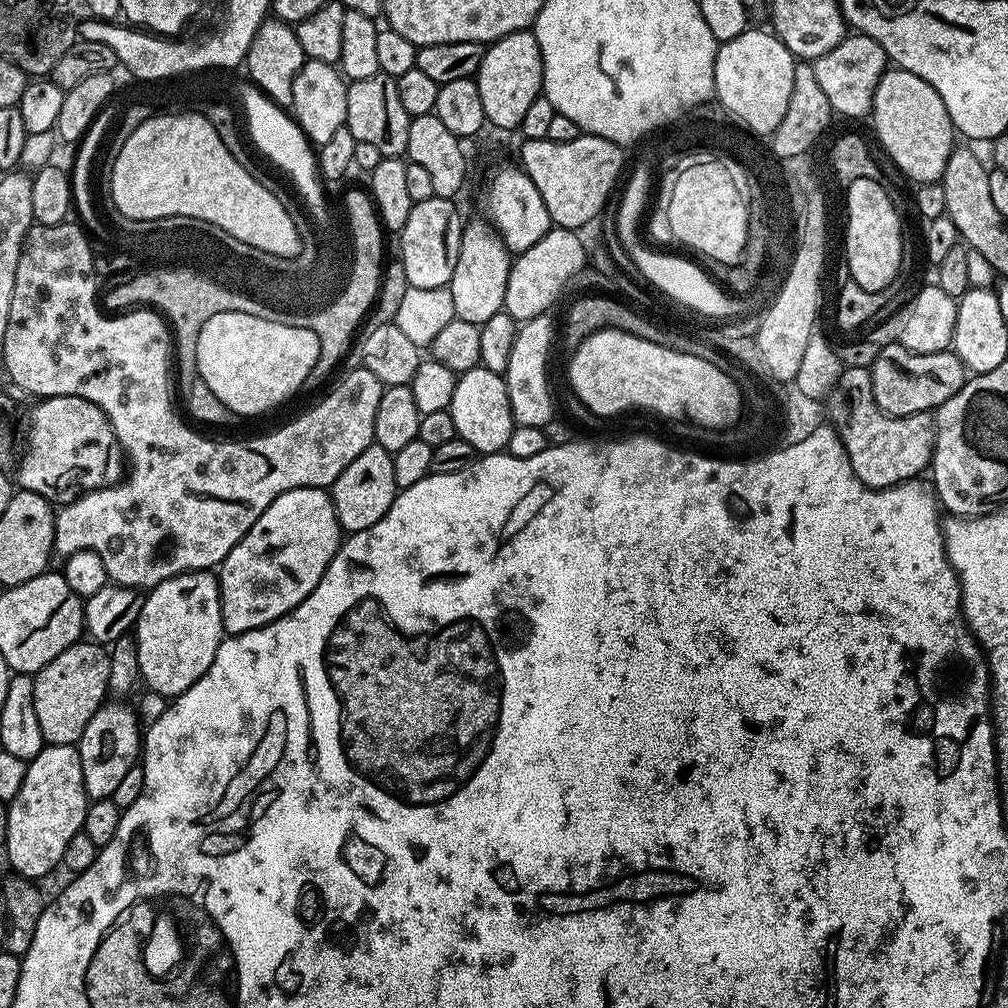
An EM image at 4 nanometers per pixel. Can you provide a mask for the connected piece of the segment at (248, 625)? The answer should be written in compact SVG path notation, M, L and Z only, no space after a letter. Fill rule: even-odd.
M299 488L274 498L258 522L250 526L246 535L230 550L223 564L219 565L220 609L225 633L249 632L264 624L272 624L278 617L299 606L314 590L314 586L318 586L326 566L330 566L341 543L342 529L331 495L325 489Z

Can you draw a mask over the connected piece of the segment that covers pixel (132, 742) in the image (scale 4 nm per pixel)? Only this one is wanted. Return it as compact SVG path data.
M105 702L86 722L86 730L79 742L82 758L82 782L86 786L89 801L107 800L122 782L126 770L137 763L142 752L142 725L133 709L124 702Z

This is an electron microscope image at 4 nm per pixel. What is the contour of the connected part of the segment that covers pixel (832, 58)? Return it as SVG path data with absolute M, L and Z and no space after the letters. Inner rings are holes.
M859 34L845 35L844 40L834 46L834 50L826 50L826 54L819 56L812 64L814 75L826 93L833 113L837 117L849 116L852 120L859 116L867 117L871 113L874 90L889 68L890 61L882 46L878 46L874 38Z

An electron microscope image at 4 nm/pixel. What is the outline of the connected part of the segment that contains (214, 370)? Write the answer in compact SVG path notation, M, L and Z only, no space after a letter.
M216 316L208 328L204 328L204 336L200 336L200 368L204 372L204 380L212 384L212 392L216 392L218 402L226 406L237 417L260 416L279 404L284 404L296 391L304 387L307 375L318 361L319 342L313 330L303 329L293 324L268 320L252 320L252 316Z

